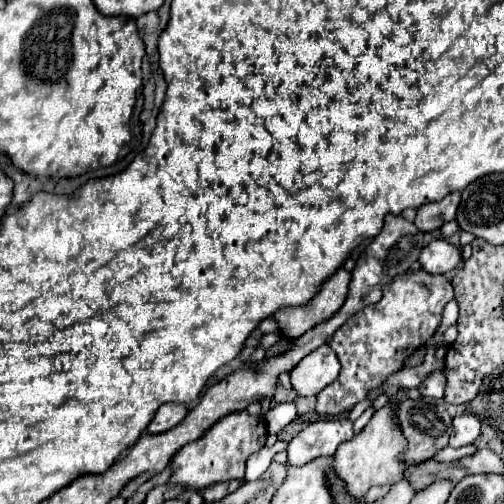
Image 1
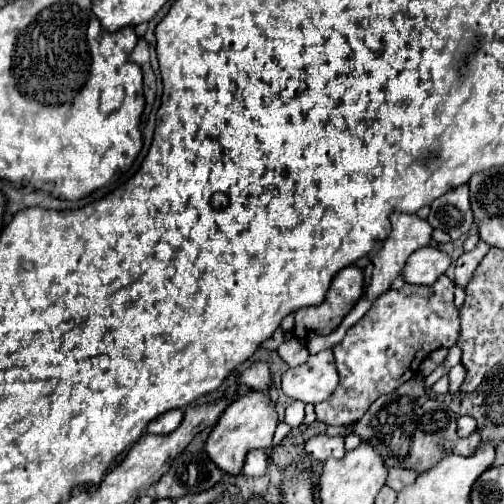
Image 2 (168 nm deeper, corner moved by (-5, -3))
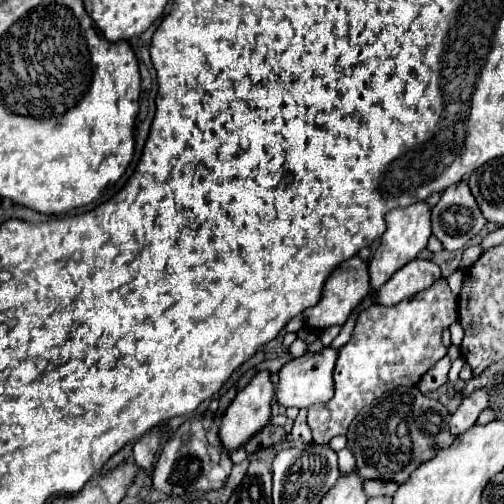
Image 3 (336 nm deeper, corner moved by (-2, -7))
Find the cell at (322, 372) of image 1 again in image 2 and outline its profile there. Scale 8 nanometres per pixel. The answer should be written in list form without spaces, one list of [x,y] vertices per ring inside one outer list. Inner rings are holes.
[[[332,351],[310,355],[306,363],[290,367],[282,375],[282,391],[302,403],[320,403],[332,395],[338,385],[338,371]]]

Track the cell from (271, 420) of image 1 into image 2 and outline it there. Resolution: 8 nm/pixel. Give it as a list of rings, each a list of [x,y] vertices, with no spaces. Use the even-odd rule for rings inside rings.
[[[292,401],[288,407],[286,407],[286,419],[284,423],[288,423],[290,427],[298,427],[304,419],[304,403],[302,401]]]

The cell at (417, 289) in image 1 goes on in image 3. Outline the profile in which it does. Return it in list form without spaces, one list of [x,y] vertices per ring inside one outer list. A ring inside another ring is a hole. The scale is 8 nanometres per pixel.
[[[441,277],[429,289],[405,299],[397,305],[373,305],[357,319],[351,339],[339,349],[335,365],[335,395],[323,405],[309,409],[307,423],[313,439],[327,445],[333,437],[345,435],[359,411],[371,405],[379,395],[399,385],[417,385],[419,379],[447,355],[441,343],[443,331],[457,321],[457,297],[451,293],[447,281]]]

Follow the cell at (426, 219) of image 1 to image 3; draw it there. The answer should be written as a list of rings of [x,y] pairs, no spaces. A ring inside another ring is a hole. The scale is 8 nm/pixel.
[[[459,181],[443,191],[439,203],[431,209],[433,235],[447,251],[457,251],[475,237],[487,223],[481,215],[467,181]]]

